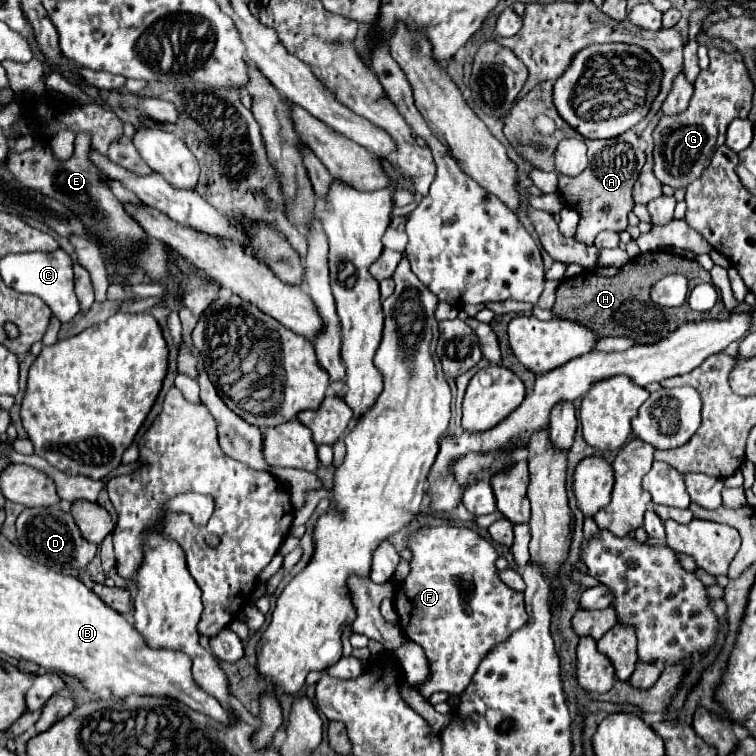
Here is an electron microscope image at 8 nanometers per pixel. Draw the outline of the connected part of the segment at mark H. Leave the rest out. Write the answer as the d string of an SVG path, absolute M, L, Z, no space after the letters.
M650 251L640 253L638 257L630 259L622 269L618 269L612 277L602 277L594 271L584 271L576 277L566 277L560 281L556 289L556 305L554 311L568 319L578 319L582 327L592 327L602 337L630 337L636 345L650 345L658 343L672 331L676 331L682 323L702 321L700 311L692 311L688 303L680 307L658 307L650 299L650 287L670 275L680 273L688 279L688 289L696 287L698 283L710 283L710 273L696 261L674 255L670 251Z

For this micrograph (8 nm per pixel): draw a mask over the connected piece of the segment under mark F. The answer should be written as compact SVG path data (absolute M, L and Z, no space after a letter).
M424 525L408 535L408 547L412 551L410 573L398 587L394 595L394 605L398 611L398 619L402 619L400 621L402 633L424 649L430 665L426 681L414 685L414 689L426 701L436 691L460 695L468 687L472 675L476 673L480 661L488 655L488 651L526 625L528 613L524 609L524 595L500 581L496 569L498 551L492 547L488 539L478 535L474 529L458 525L438 525L438 527Z

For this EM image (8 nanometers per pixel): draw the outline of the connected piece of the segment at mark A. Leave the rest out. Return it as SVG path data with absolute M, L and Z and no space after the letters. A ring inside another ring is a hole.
M626 131L614 139L602 139L602 141L582 139L582 141L586 141L586 145L588 145L590 165L584 173L580 173L576 177L558 175L558 191L564 199L564 203L574 207L580 213L576 239L586 245L592 245L600 231L618 231L620 233L626 229L628 213L634 207L632 187L646 163L646 153L640 147L638 135L634 131ZM634 157L636 157L636 171L634 171ZM604 207L608 207L608 213L602 213Z

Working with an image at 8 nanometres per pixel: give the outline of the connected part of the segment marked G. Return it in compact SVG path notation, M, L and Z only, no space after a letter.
M710 49L710 67L700 71L694 83L694 95L684 113L666 117L662 115L658 127L654 129L654 175L660 183L672 189L684 189L694 179L700 179L702 171L710 165L714 151L724 145L726 127L734 119L746 119L752 107L754 85L738 53L724 53L720 49Z

